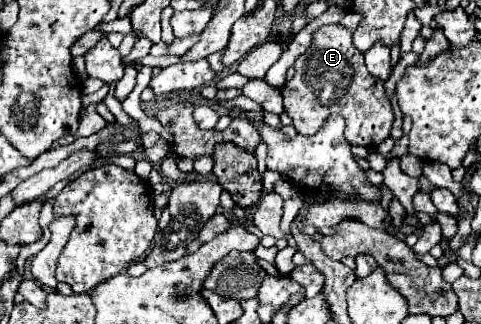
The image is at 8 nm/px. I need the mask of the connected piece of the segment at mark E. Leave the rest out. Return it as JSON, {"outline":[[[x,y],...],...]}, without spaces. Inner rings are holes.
{"outline":[[[329,24],[315,30],[311,46],[295,60],[295,76],[285,82],[281,94],[285,100],[285,112],[293,118],[298,134],[316,134],[327,116],[335,112],[345,118],[345,136],[353,146],[375,148],[389,136],[395,116],[383,82],[367,72],[363,54],[353,46],[351,36],[353,32],[341,24]]]}

